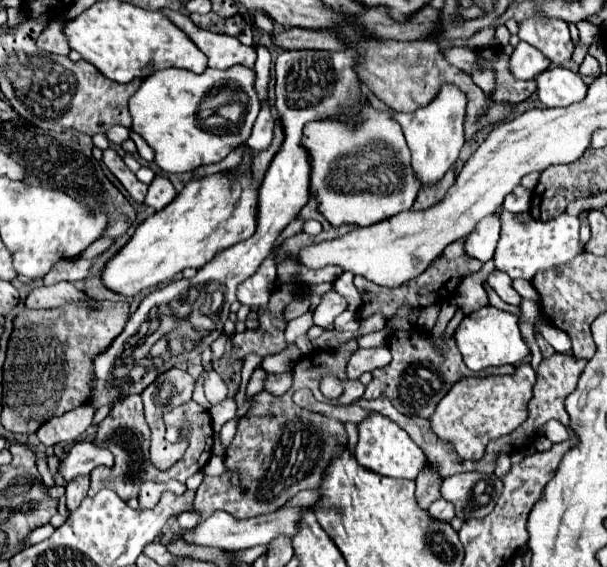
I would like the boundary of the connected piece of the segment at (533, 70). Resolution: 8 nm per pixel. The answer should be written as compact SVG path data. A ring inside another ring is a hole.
M525 41L515 47L509 59L509 71L517 79L535 79L535 75L539 75L539 71L545 71L547 67L551 67L551 61L539 49Z

